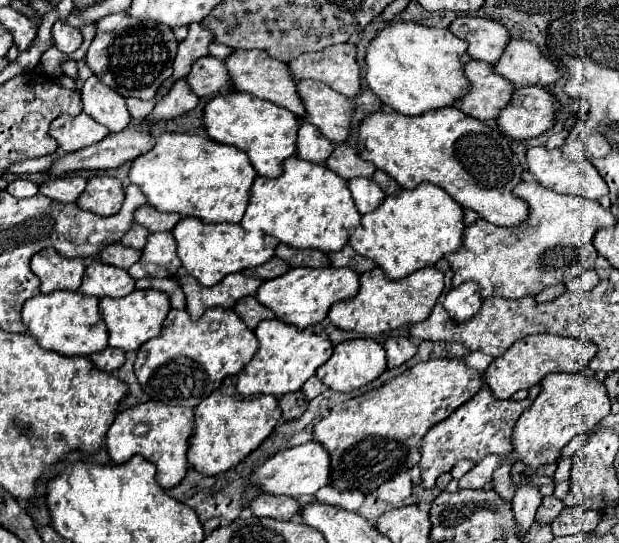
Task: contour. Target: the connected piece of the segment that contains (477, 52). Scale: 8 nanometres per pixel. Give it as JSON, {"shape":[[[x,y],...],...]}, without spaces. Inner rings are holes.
{"shape":[[[457,17],[449,31],[469,43],[469,55],[477,61],[497,63],[503,55],[507,43],[509,43],[509,31],[491,19],[479,19],[479,17]]]}

